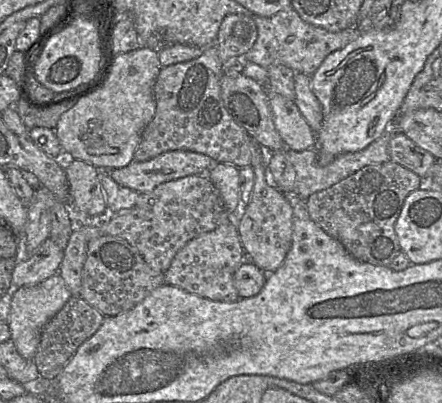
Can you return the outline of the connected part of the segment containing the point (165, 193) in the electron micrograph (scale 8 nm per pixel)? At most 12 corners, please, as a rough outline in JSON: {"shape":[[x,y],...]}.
{"shape":[[205,172],[139,194],[71,233],[58,270],[80,297],[91,240],[122,238],[164,273],[229,222]]}

